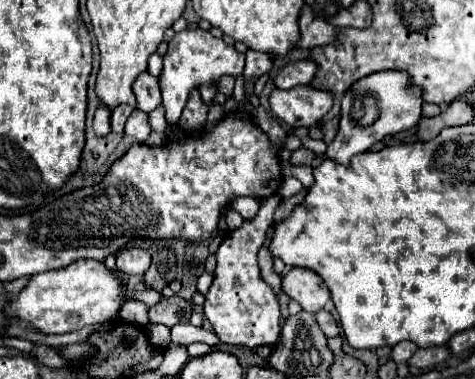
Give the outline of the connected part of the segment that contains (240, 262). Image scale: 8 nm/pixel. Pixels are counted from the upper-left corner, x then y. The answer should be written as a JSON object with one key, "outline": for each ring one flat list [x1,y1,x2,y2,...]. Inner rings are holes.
{"outline":[[277,193,263,199,259,213,253,219,245,221,239,229,231,231,215,253,217,267,213,273,213,283,205,293,203,309,205,317,213,325,213,331,219,335,221,343,257,349,263,345,273,345,279,339,281,333,279,301,275,291,261,279,257,267,257,251,265,241,267,227,273,223,273,213,279,201,281,197]]}

